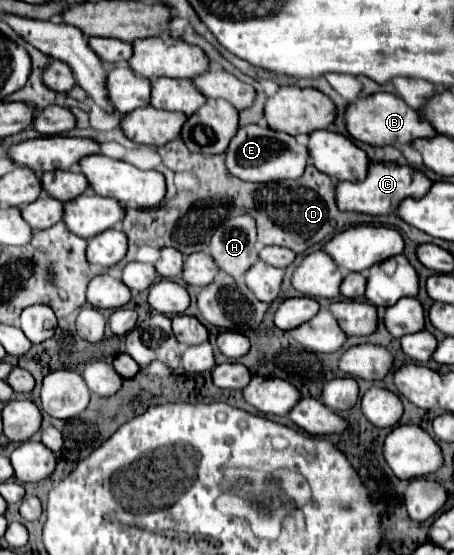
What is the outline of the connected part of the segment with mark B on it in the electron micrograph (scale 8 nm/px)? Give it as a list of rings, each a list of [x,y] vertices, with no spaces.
[[[375,93],[369,97],[361,97],[359,101],[353,101],[347,107],[345,123],[351,137],[355,137],[361,143],[379,145],[379,147],[397,145],[397,143],[409,145],[415,139],[427,139],[427,137],[437,135],[435,127],[431,127],[427,119],[421,119],[421,113],[417,109],[411,109],[401,97],[391,95],[391,93]]]

